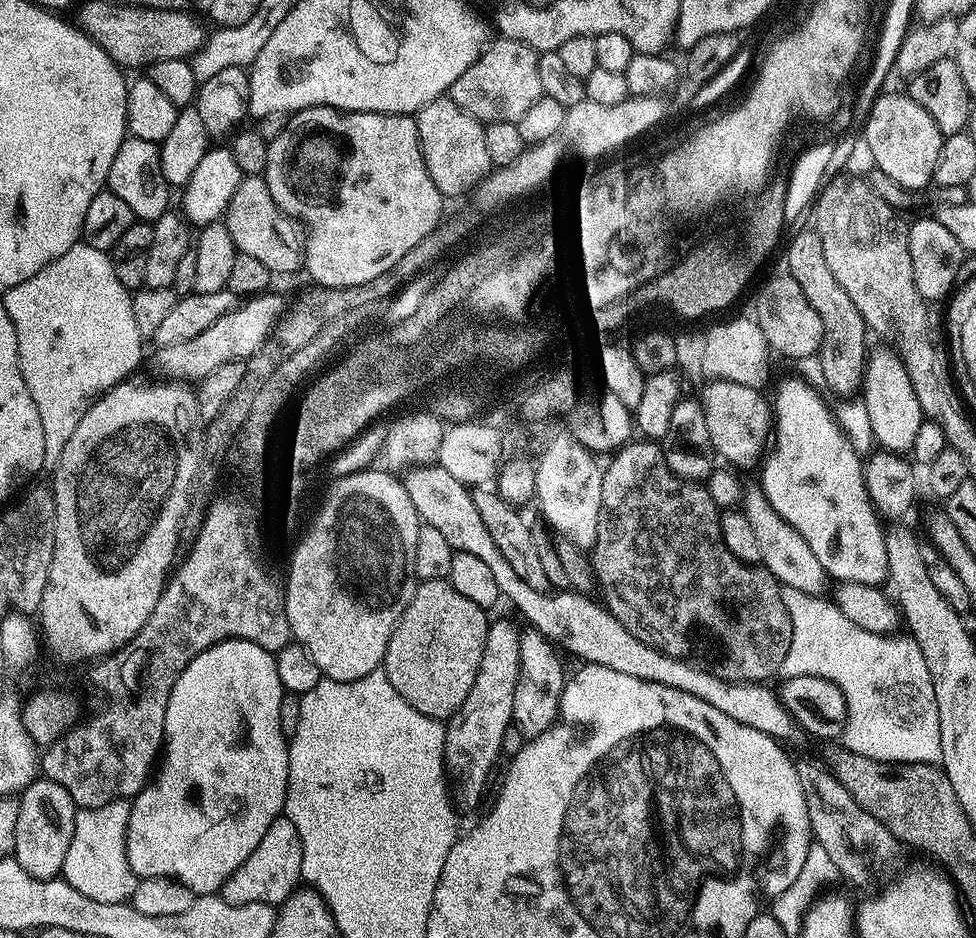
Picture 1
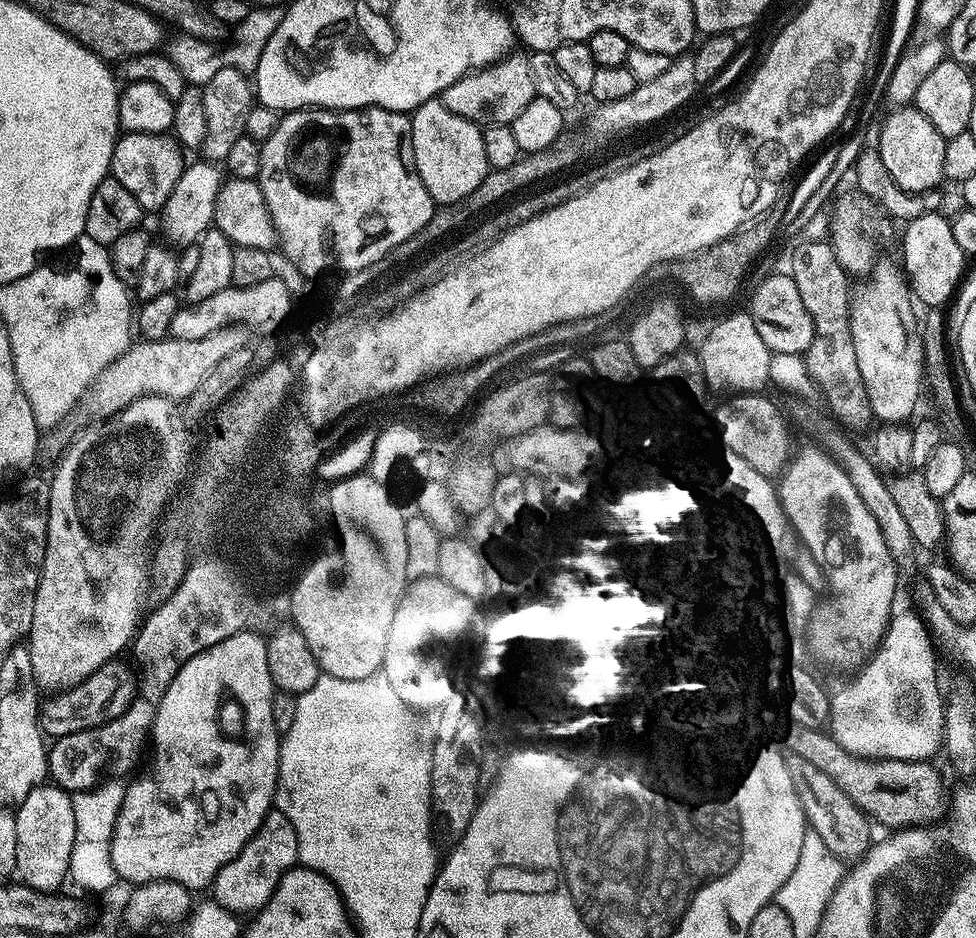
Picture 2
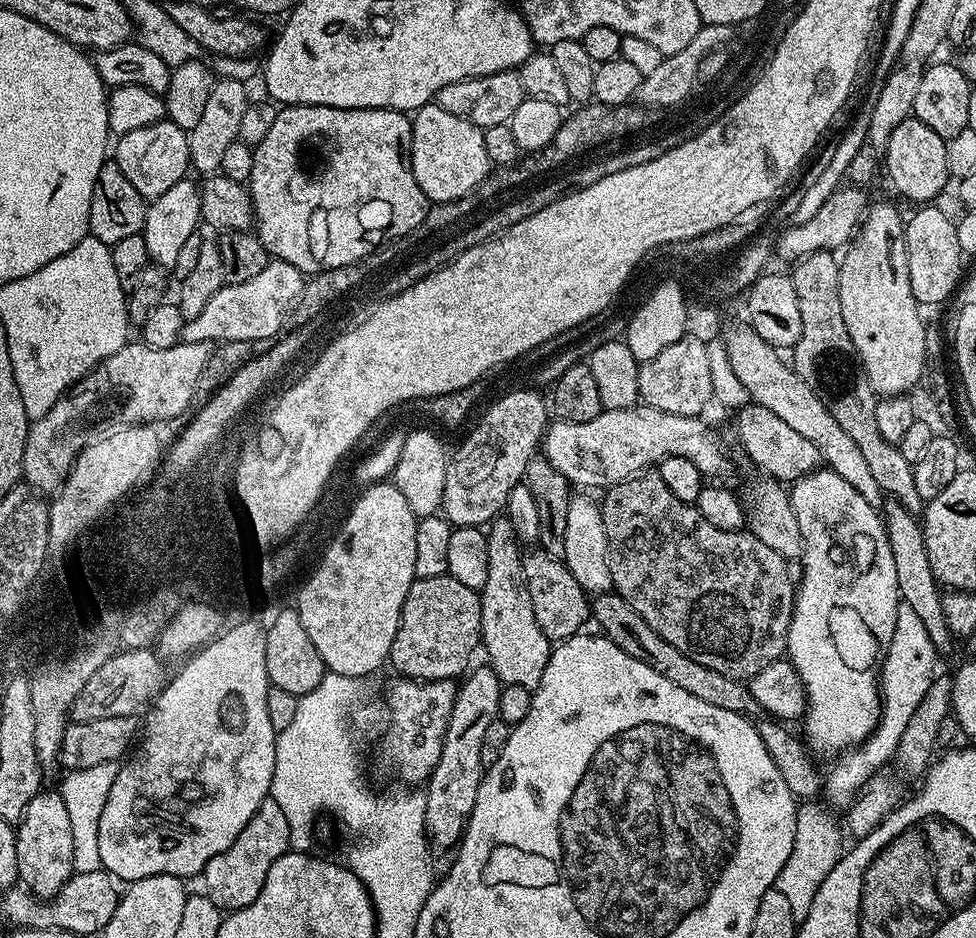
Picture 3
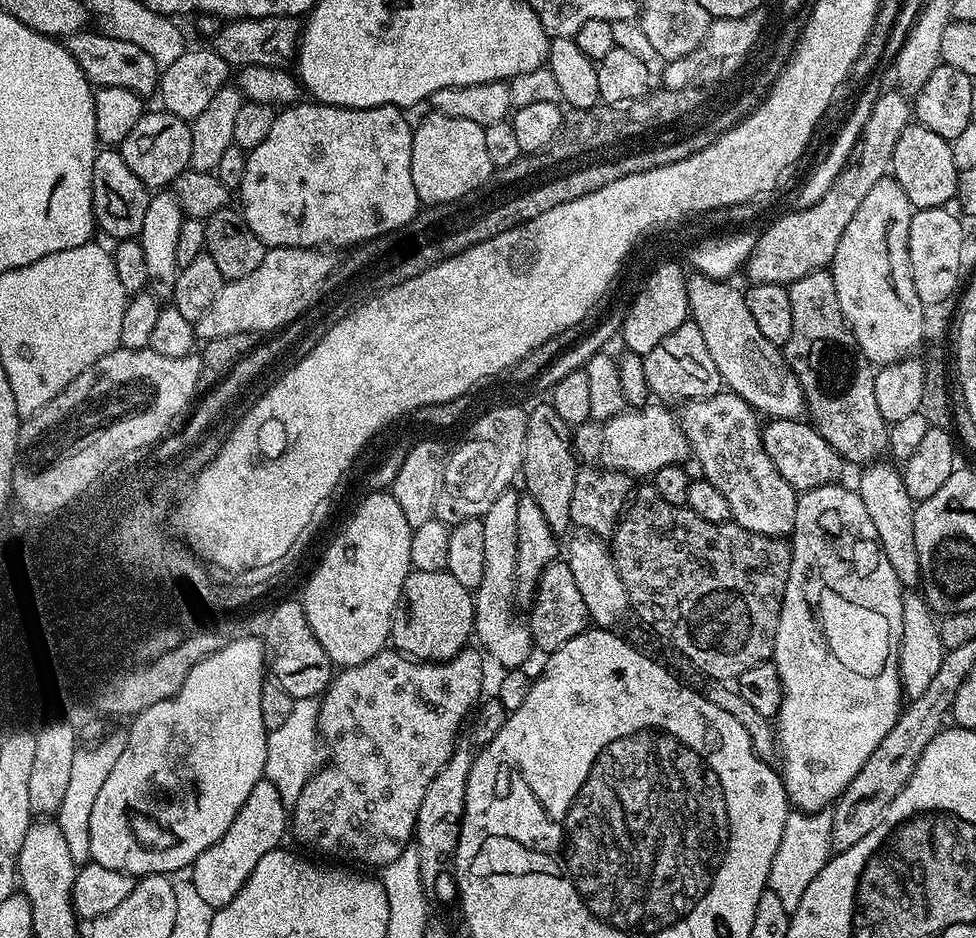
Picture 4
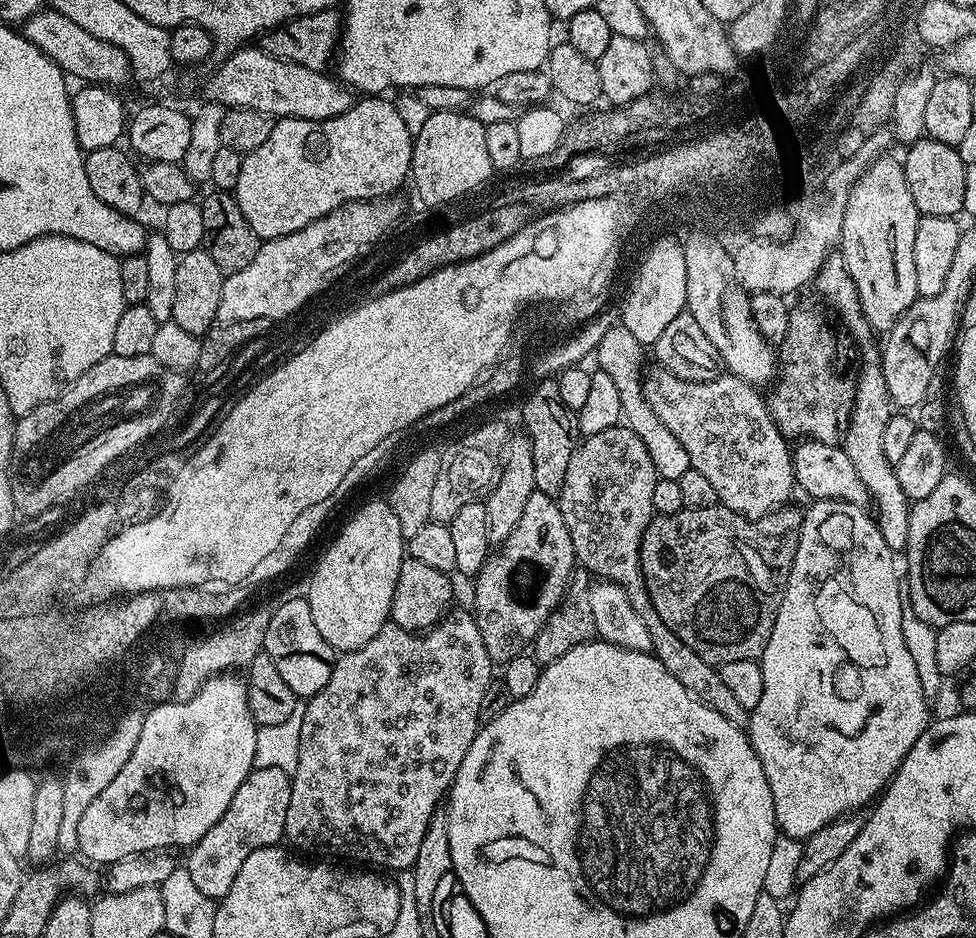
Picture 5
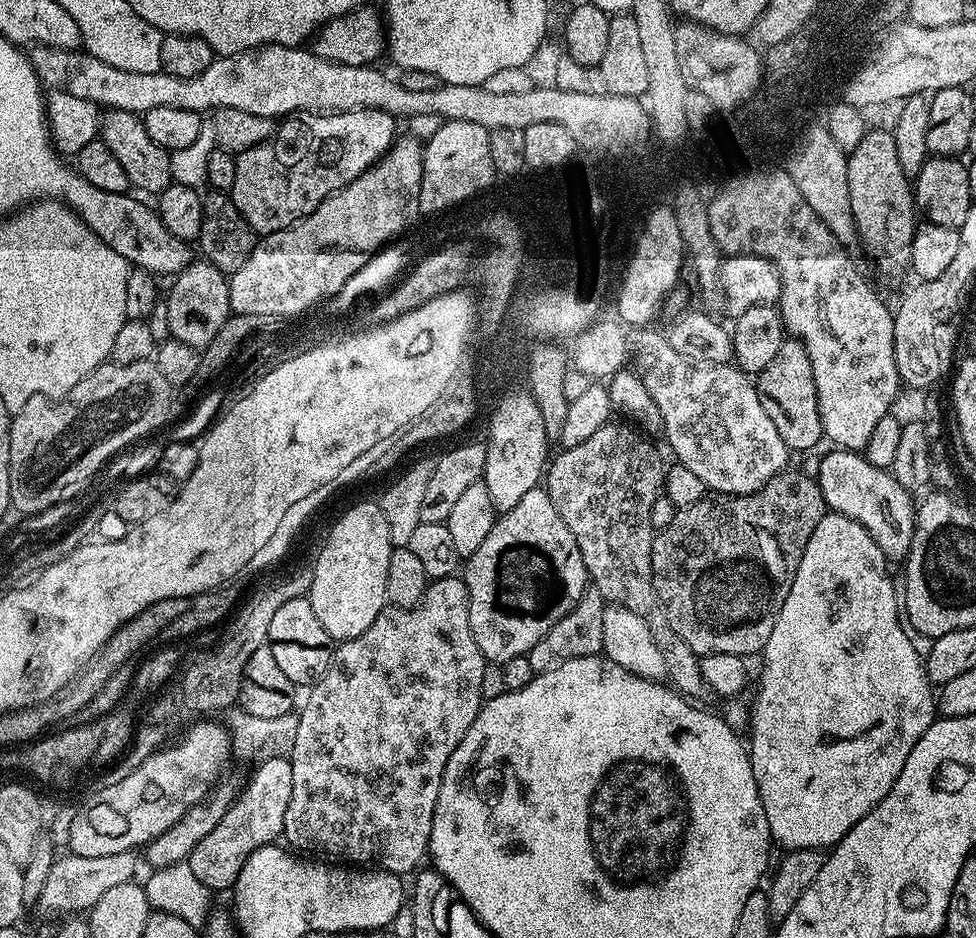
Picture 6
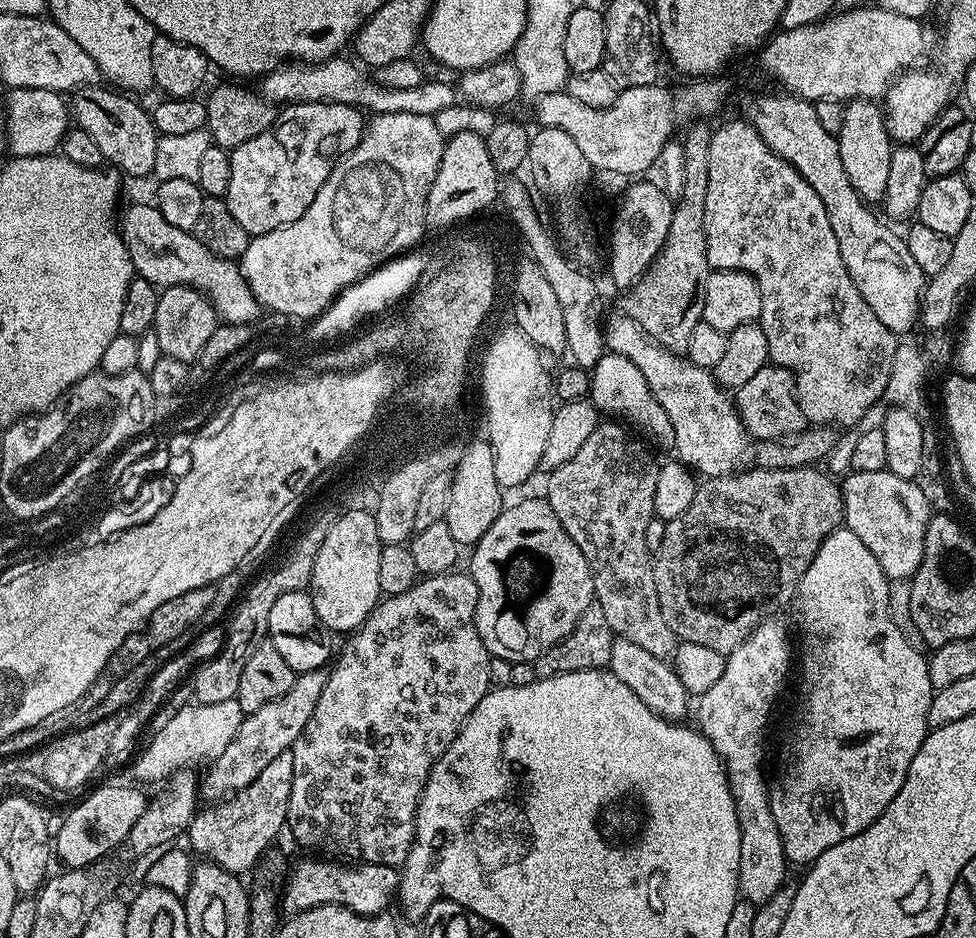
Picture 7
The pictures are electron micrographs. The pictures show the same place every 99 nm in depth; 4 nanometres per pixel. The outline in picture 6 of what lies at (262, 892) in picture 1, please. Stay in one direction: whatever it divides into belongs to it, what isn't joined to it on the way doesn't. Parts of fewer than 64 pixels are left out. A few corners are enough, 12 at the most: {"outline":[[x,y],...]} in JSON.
{"outline":[[272,754],[188,855],[231,889],[254,850],[281,839],[292,761]]}

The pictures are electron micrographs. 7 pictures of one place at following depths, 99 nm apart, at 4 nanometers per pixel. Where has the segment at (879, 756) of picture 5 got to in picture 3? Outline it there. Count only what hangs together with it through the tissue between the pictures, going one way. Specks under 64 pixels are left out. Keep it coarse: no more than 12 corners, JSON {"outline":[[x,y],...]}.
{"outline":[[837,472],[791,485],[804,577],[786,659],[807,747],[880,723],[902,602],[881,513]]}

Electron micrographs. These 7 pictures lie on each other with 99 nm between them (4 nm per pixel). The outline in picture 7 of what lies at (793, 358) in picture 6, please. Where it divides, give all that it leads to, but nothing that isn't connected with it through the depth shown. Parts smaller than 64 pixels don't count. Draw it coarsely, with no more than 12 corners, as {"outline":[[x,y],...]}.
{"outline":[[768,363],[735,389],[735,410],[757,441],[803,432],[796,378]]}

